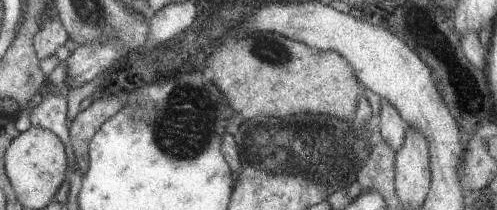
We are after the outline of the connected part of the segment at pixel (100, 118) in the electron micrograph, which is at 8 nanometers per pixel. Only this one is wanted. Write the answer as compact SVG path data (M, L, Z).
M104 92L101 98L93 100L90 106L81 110L74 120L72 120L71 124L69 124L70 150L74 152L76 168L80 174L84 175L88 170L90 142L94 138L96 132L99 131L99 128L106 123L111 116L114 116L118 111L122 110L128 101L129 99L125 96L115 97Z

